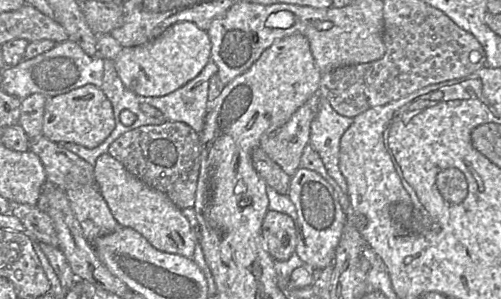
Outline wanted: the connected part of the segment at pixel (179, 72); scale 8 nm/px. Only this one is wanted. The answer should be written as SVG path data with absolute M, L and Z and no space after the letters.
M190 21L175 23L146 44L123 47L114 60L124 86L137 95L167 95L194 79L211 59L211 41L207 31Z

